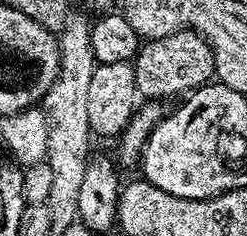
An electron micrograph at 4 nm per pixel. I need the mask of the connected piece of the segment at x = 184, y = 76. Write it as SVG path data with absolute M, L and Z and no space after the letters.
M183 29L157 41L145 40L139 46L132 70L136 80L136 92L141 98L164 99L160 97L176 97L179 93L187 95L201 85L209 84L216 68L212 49L204 42L204 38L199 33L193 33L191 29Z

